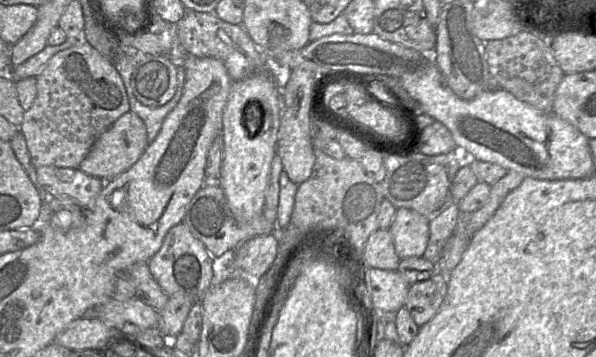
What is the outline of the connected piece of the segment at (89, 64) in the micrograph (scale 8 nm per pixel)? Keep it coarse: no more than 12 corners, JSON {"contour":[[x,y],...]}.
{"contour":[[88,42],[52,56],[19,126],[35,167],[78,168],[130,111]]}

